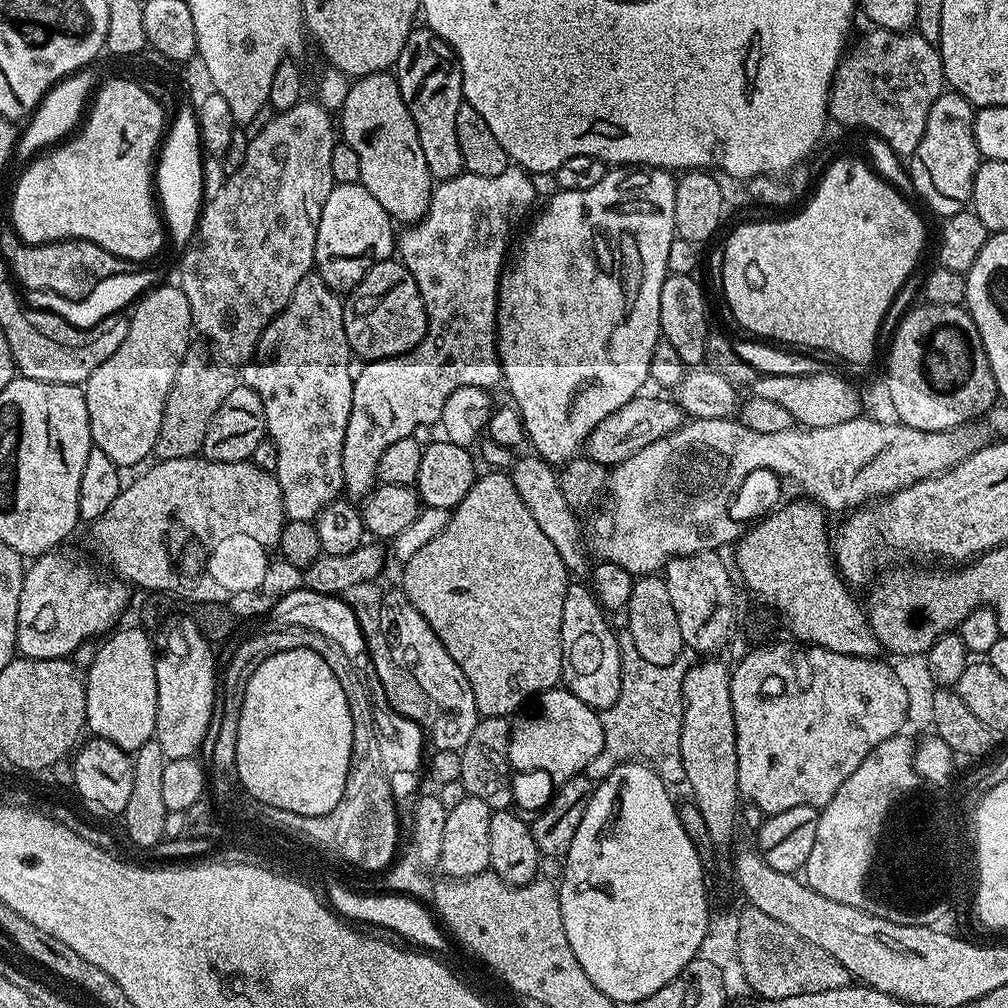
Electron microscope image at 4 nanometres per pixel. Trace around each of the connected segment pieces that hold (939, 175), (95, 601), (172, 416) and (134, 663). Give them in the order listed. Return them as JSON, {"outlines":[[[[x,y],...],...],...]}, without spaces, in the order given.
{"outlines":[[[[951,90],[941,92],[934,106],[930,106],[930,114],[926,114],[926,130],[914,153],[914,160],[920,164],[912,168],[912,184],[940,218],[965,211],[972,199],[974,174],[982,163],[974,142],[975,117],[972,103]]],[[[64,551],[43,552],[27,565],[22,598],[18,598],[16,650],[21,657],[30,660],[71,657],[78,645],[96,638],[92,636],[111,633],[128,604],[130,588],[123,579],[107,571],[95,572],[86,561]]],[[[189,347],[178,366],[178,374],[174,374],[174,386],[166,398],[162,430],[158,434],[154,453],[157,461],[197,455],[203,449],[206,430],[210,426],[214,410],[222,406],[226,394],[230,394],[234,386],[234,379],[228,373],[231,371],[219,359],[214,358],[207,347],[196,347]]],[[[143,627],[124,628],[113,631],[96,649],[94,662],[86,670],[86,725],[93,737],[114,742],[123,752],[135,754],[147,740],[156,735],[158,714],[158,682],[156,681],[156,654],[154,640]]]]}

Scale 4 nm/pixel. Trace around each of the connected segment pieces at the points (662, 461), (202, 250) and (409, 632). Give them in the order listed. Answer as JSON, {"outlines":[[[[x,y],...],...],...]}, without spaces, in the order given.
{"outlines":[[[[861,414],[850,422],[838,422],[838,426],[795,426],[762,434],[736,418],[689,419],[669,436],[658,438],[658,442],[650,442],[650,446],[638,450],[638,454],[626,458],[607,473],[604,509],[592,520],[591,551],[596,551],[603,563],[622,566],[622,570],[632,573],[633,577],[656,574],[675,556],[715,552],[723,549],[723,544],[731,545],[737,539],[738,524],[728,513],[728,508],[743,479],[754,470],[772,470],[784,482],[801,488],[805,492],[801,493],[809,501],[815,501],[829,513],[847,513],[877,498],[890,496],[906,486],[914,486],[914,482],[941,476],[958,467],[986,443],[985,429],[980,429],[981,425],[976,422],[962,424],[945,432],[914,430],[899,422],[891,423],[883,424],[880,420],[871,420],[867,414]]],[[[301,99],[300,103],[295,104],[290,110],[275,113],[271,118],[272,121],[261,130],[257,136],[253,135],[248,142],[246,158],[238,170],[227,177],[228,181],[217,190],[216,193],[207,197],[206,203],[200,210],[200,222],[196,226],[196,235],[194,243],[187,249],[188,252],[180,260],[180,280],[178,286],[186,294],[186,302],[190,302],[192,311],[192,327],[197,333],[200,332],[209,340],[211,351],[225,365],[243,366],[251,360],[252,355],[256,353],[256,344],[260,341],[260,336],[266,330],[268,323],[280,313],[290,302],[294,294],[294,286],[302,282],[304,276],[313,271],[316,262],[316,235],[318,234],[318,222],[322,214],[322,206],[326,198],[330,198],[330,190],[334,187],[334,181],[330,174],[330,154],[334,154],[334,146],[338,143],[338,132],[334,127],[334,120],[330,117],[329,109],[315,99]]],[[[402,590],[385,591],[384,609],[382,610],[382,630],[388,637],[390,658],[398,662],[414,678],[418,678],[418,686],[430,698],[434,715],[430,721],[430,744],[436,752],[452,751],[459,753],[460,749],[470,742],[470,734],[474,734],[474,726],[480,720],[480,711],[474,702],[474,690],[470,690],[470,682],[466,682],[466,674],[450,654],[446,654],[446,646],[438,642],[438,634],[430,630],[430,622],[414,610],[414,606],[406,598]]]]}

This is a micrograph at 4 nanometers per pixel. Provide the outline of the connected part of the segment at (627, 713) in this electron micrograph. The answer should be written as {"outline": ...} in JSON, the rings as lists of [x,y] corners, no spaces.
{"outline":[[[626,630],[616,632],[620,647],[620,693],[614,706],[603,709],[604,745],[586,769],[594,782],[604,780],[620,764],[647,762],[669,786],[683,785],[686,766],[682,762],[682,714],[684,713],[684,675],[697,663],[697,653],[684,648],[674,662],[666,666],[654,666],[646,662],[634,646],[634,638]]]}

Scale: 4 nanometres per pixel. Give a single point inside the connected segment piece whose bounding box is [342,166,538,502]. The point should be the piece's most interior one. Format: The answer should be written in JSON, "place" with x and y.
{"place":[456,251]}

